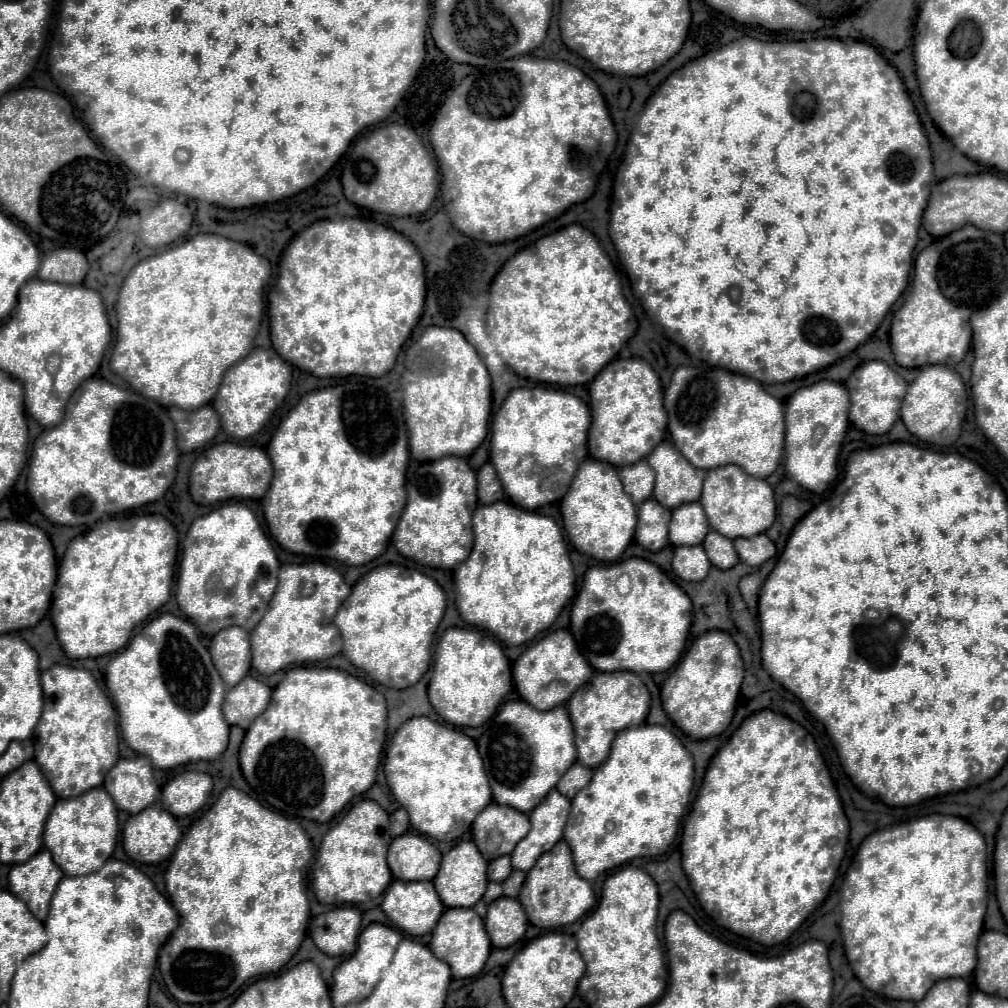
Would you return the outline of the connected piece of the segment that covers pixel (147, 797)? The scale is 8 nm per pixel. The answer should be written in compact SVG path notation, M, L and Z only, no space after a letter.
M145 756L119 760L105 776L103 788L113 796L119 810L137 814L159 800L159 786L151 760Z

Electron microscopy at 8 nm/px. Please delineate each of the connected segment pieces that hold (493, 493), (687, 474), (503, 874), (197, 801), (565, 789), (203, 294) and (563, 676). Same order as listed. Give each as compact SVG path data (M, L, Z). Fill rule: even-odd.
M487 462L479 472L477 472L477 482L479 482L479 488L477 488L477 496L479 496L479 502L481 504L493 504L497 500L503 500L505 494L503 494L503 486L497 478L497 472L493 468L491 462Z
M661 442L647 456L647 462L657 474L653 490L657 502L667 508L677 508L685 502L699 500L701 484L707 472L689 464L689 460L673 444Z
M499 856L497 860L489 862L489 880L493 882L503 882L511 874L511 858L509 856Z
M183 772L165 784L161 804L177 818L195 814L207 804L211 796L213 780L205 772Z
M575 762L569 768L569 772L565 772L565 776L561 776L561 780L557 782L557 790L571 800L581 788L585 788L589 784L591 776L593 776L591 768L585 768L579 762Z
M196 234L192 238L185 237L185 241L179 243L179 246L169 248L163 254L157 256L149 256L145 260L141 260L125 278L121 290L119 290L119 300L117 300L117 342L113 346L113 354L111 354L111 370L115 374L119 374L121 378L125 378L139 394L143 394L145 398L155 400L161 406L179 406L183 410L197 410L201 406L211 404L213 396L217 394L217 388L223 380L223 374L229 366L233 366L235 362L239 362L241 358L245 358L251 348L253 348L253 340L259 332L259 324L261 324L261 316L266 303L267 284L271 279L271 264L267 258L255 254L255 250L247 244L235 242L235 240L227 240L223 236L217 234Z
M567 630L549 632L539 642L531 644L513 664L513 680L517 692L537 710L549 710L565 704L569 696L573 696L573 692L591 678L591 674L591 664L581 656L581 652L577 652L577 644Z

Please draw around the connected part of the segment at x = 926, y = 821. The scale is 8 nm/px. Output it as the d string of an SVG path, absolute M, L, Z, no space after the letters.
M931 814L869 834L841 888L841 934L847 960L861 984L885 998L921 1000L943 978L967 978L977 964L977 940L987 910L987 846L983 834L959 816Z

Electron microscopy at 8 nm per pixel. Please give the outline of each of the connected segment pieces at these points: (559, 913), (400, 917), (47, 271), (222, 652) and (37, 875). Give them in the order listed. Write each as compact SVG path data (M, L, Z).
M559 840L537 864L527 872L523 882L519 900L529 916L529 922L537 928L561 928L579 920L585 912L589 912L595 904L593 888L587 880L583 880L573 864L573 856L565 840Z
M393 880L385 892L381 910L405 934L429 934L443 914L443 904L433 882Z
M57 248L45 254L39 278L41 280L57 280L61 284L81 284L87 276L89 262L83 252L73 248Z
M239 626L223 628L211 642L211 656L227 688L237 686L251 668L249 632Z
M49 850L37 852L25 864L15 864L9 872L9 892L21 898L31 914L45 922L51 896L63 878L61 868L49 856Z

